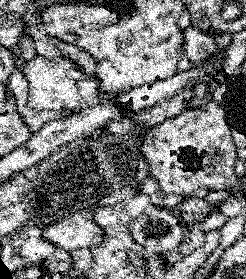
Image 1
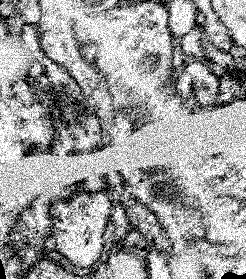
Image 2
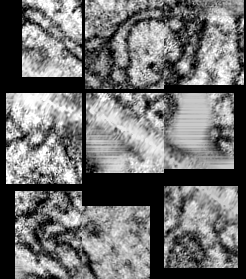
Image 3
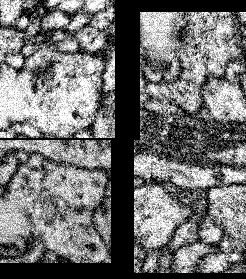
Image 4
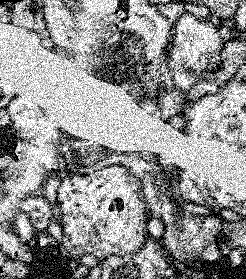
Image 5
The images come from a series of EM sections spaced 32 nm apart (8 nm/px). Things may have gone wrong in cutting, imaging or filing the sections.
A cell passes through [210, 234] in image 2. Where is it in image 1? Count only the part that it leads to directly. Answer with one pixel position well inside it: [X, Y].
[80, 230]

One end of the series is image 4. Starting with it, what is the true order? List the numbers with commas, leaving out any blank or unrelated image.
4, 1, 5, 3, 2

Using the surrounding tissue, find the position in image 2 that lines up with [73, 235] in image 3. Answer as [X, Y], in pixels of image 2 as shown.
[204, 56]

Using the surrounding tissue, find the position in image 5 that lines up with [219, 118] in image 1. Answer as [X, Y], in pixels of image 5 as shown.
[130, 248]

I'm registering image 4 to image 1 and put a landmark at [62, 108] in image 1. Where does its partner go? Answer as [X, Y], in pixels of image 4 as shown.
[167, 191]

